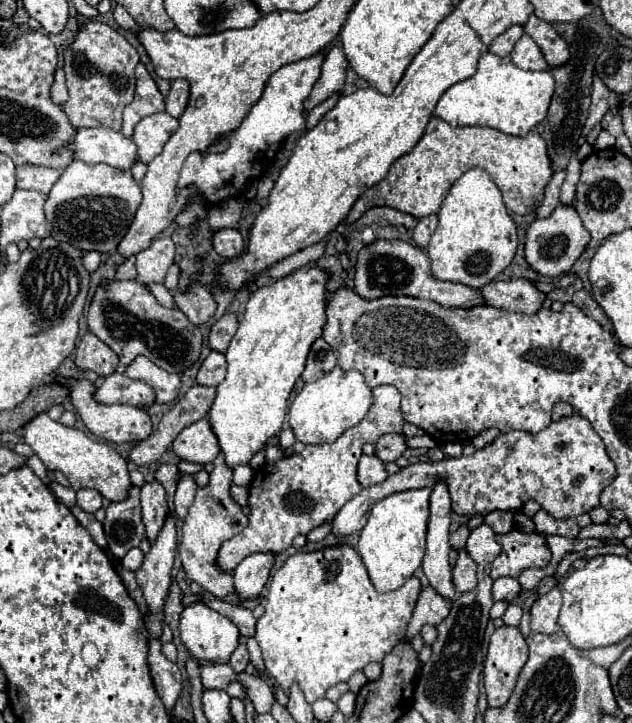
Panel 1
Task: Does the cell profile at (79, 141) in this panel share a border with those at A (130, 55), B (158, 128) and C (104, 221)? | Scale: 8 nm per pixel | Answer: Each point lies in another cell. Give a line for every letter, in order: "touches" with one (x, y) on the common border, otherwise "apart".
A: touches (99, 126)
B: touches (136, 148)
C: touches (102, 162)

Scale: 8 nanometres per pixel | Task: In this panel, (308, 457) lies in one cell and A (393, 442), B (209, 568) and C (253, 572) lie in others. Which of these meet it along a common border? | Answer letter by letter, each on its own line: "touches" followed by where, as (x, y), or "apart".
A: touches (388, 433)
B: touches (221, 545)
C: touches (252, 554)

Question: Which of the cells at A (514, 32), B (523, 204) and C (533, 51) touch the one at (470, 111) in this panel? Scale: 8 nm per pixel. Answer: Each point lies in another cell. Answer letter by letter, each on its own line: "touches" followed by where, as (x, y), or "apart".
A: touches (497, 54)
B: touches (482, 126)
C: touches (524, 68)

